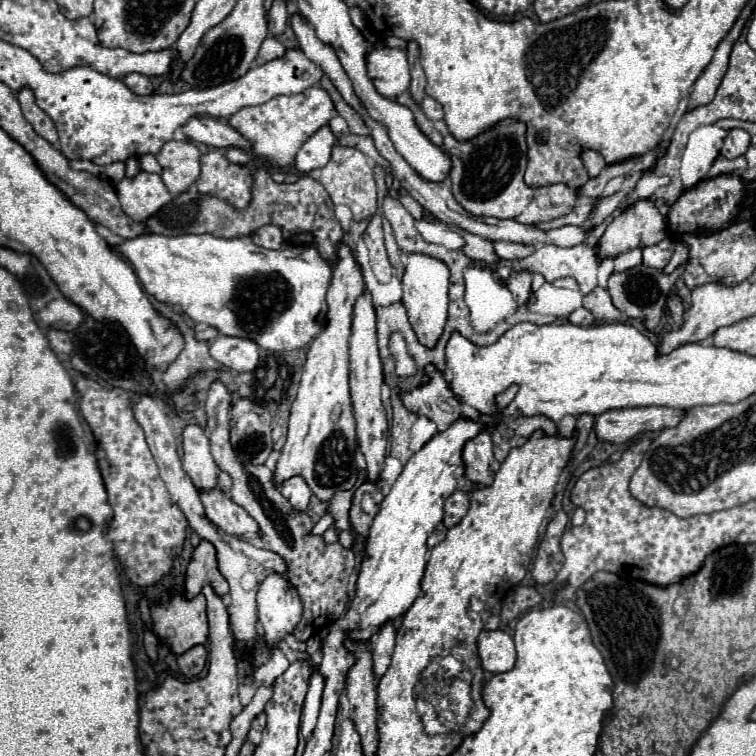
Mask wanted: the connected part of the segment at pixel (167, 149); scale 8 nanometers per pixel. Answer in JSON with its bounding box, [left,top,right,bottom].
[156,140,200,194]

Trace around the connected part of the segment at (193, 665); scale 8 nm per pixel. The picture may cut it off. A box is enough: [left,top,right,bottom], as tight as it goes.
[178,646,208,678]

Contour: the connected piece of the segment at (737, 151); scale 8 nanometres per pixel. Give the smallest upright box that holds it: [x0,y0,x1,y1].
[722,130,750,158]

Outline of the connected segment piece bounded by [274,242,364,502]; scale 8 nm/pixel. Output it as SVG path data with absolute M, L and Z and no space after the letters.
M340 242L336 254L338 260L332 266L332 280L326 294L326 326L308 348L300 388L290 408L288 438L274 472L274 482L302 476L322 502L328 502L340 490L352 490L358 478L354 462L356 430L348 392L348 338L354 302L364 292L364 276L348 244Z

